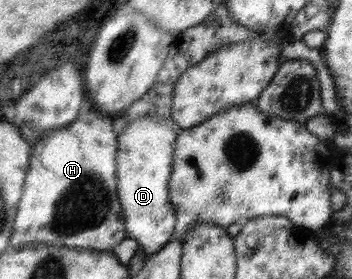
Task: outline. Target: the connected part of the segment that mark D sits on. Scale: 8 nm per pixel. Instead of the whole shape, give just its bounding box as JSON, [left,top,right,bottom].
[117,117,178,255]

